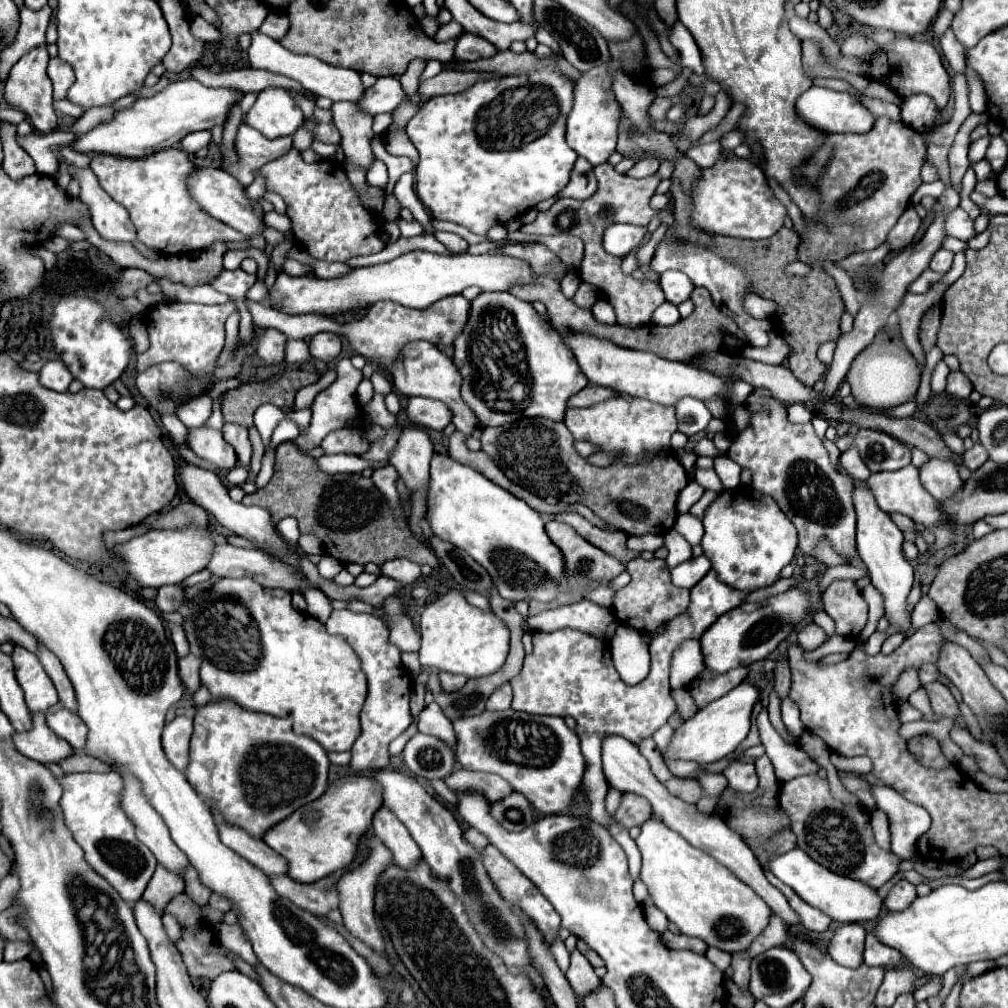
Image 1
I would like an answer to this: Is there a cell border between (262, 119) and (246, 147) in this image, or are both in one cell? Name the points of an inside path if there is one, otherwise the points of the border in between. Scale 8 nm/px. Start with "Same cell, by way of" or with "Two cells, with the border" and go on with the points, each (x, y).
Two cells, with the border (244, 123), (252, 126), (255, 130), (261, 132), (263, 136), (270, 139), (283, 136), (292, 137)

